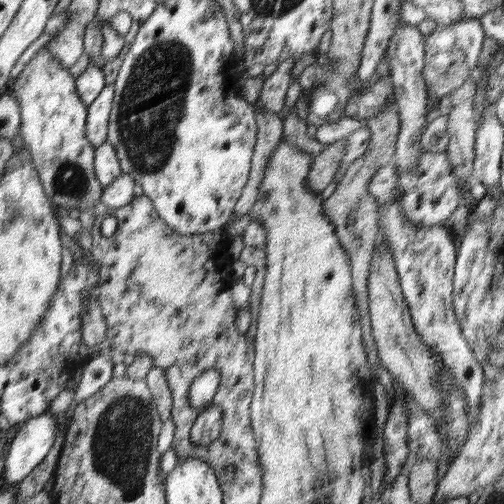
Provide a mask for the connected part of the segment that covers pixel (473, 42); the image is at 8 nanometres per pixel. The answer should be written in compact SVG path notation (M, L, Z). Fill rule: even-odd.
M468 17L459 24L439 28L425 38L422 74L430 104L438 101L438 99L444 102L448 95L454 93L456 88L460 88L462 84L466 83L469 76L474 73L483 40L487 37L479 20L480 17Z

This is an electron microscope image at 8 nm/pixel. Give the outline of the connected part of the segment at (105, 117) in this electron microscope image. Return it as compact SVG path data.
M113 84L104 86L98 97L88 106L86 135L95 148L107 141L114 92Z

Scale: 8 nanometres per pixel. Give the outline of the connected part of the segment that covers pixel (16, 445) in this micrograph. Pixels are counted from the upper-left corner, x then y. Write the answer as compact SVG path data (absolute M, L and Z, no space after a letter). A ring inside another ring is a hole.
M39 414L21 425L7 446L2 478L6 487L17 484L44 460L54 444L59 415Z

